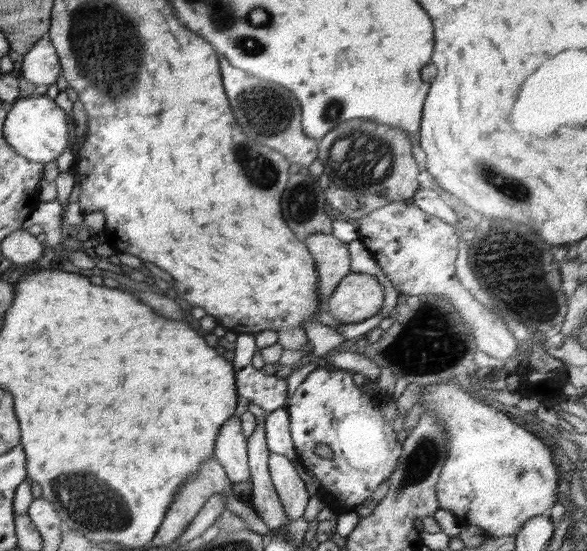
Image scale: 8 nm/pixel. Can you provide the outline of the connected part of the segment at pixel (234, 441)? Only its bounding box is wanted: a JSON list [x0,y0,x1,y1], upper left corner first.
[214,416,251,491]

